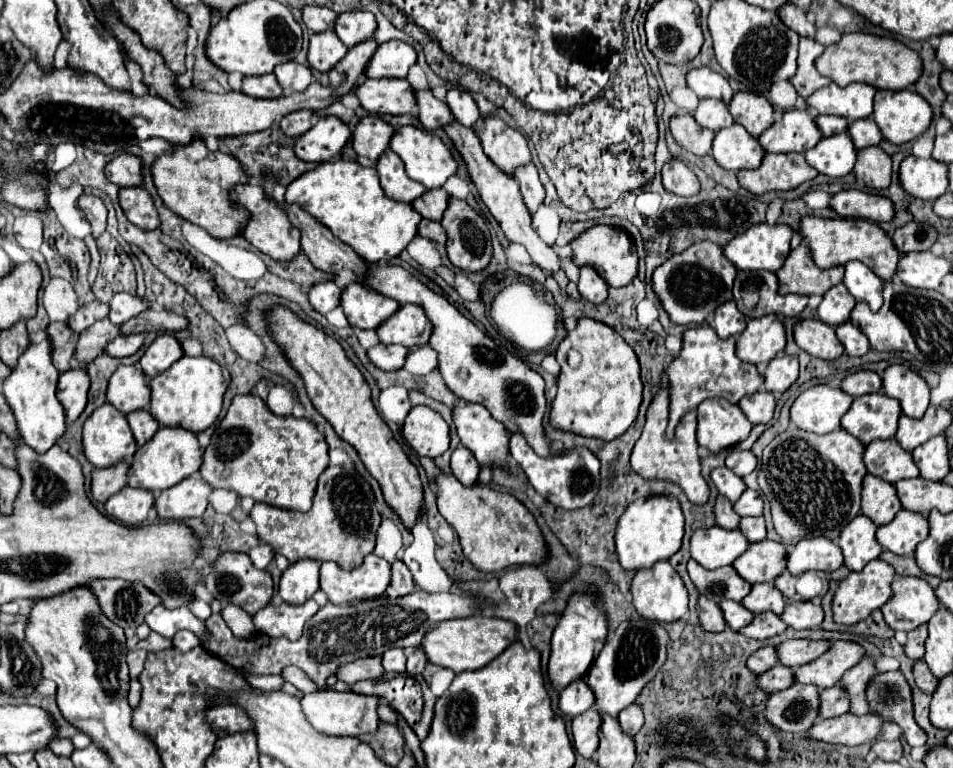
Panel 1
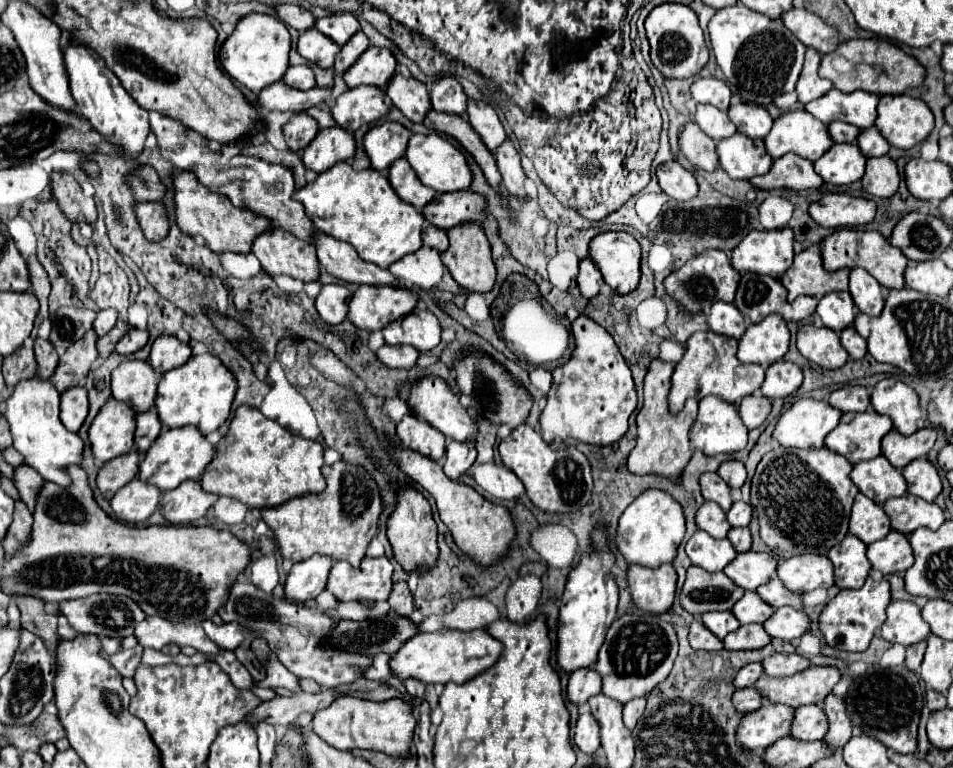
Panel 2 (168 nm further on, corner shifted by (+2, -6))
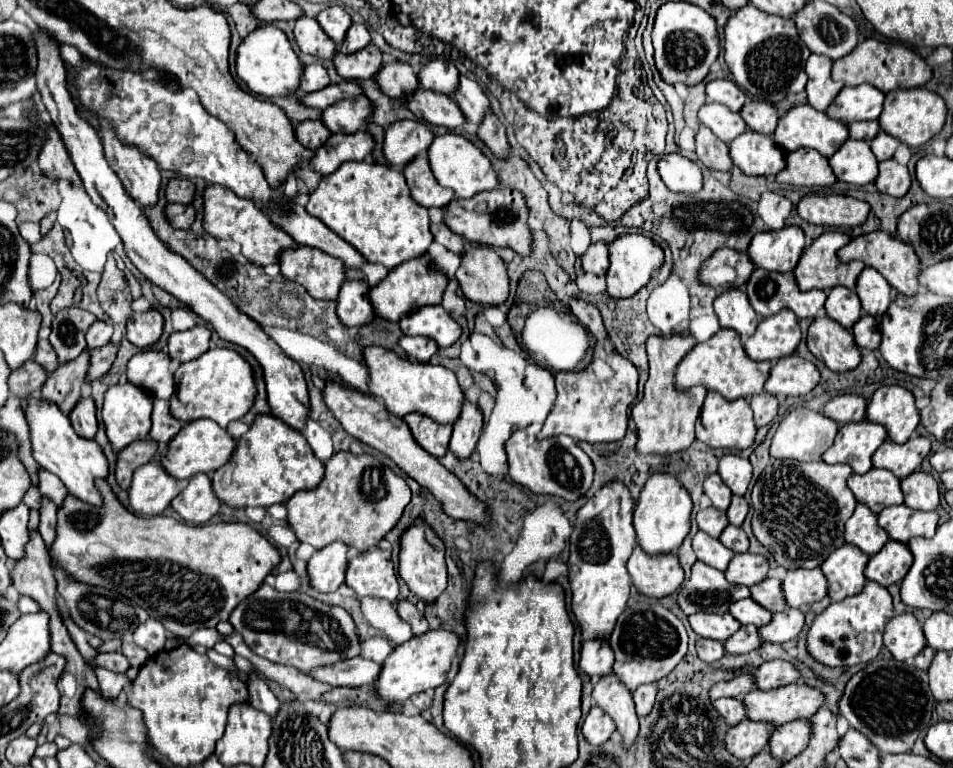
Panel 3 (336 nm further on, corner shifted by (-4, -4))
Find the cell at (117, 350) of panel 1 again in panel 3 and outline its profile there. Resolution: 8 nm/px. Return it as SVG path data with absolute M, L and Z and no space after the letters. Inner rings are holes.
M157 310L133 312L127 322L127 340L137 348L153 346L163 332L163 318Z

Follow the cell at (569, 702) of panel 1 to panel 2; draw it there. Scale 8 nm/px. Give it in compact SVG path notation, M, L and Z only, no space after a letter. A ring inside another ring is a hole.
M587 666L583 670L575 670L569 678L567 686L567 698L575 702L577 706L587 702L591 696L601 692L601 678L595 670L595 666Z

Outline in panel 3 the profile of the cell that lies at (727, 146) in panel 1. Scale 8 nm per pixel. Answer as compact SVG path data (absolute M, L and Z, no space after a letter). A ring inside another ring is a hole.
M747 130L729 144L733 164L745 176L775 176L785 168L785 154L771 136Z

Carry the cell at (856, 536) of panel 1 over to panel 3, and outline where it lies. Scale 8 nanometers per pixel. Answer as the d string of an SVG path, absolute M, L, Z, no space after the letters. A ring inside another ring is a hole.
M843 544L821 564L829 580L829 596L833 602L839 602L847 596L859 594L867 582L865 566L869 556L855 544Z

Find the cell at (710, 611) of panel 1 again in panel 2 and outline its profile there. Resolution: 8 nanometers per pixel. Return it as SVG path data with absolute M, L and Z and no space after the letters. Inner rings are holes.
M699 618L691 624L689 644L691 644L693 650L705 650L705 652L717 652L717 650L723 648L723 642L721 642L719 638L715 638L715 634L711 634L711 632L701 624Z

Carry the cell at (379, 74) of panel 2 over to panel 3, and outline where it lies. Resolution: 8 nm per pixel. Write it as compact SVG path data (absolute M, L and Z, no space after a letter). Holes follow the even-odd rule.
M369 44L355 54L339 52L333 62L345 80L373 80L383 68L383 52L375 44Z

